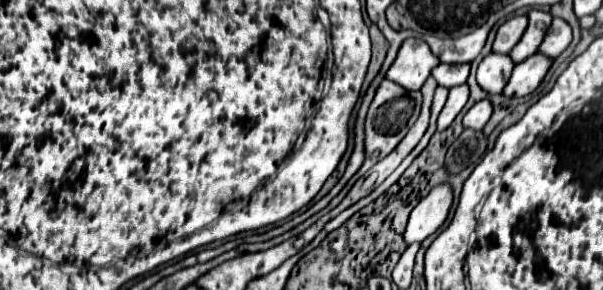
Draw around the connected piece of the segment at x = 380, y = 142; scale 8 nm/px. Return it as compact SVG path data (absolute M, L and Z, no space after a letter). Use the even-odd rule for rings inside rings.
M384 79L374 95L374 101L370 103L366 123L364 123L364 147L366 147L366 159L358 171L358 175L364 175L372 165L376 165L380 159L384 159L408 133L408 129L414 125L422 105L422 95L420 91L412 93L402 89L400 85ZM416 111L416 113L414 113Z

